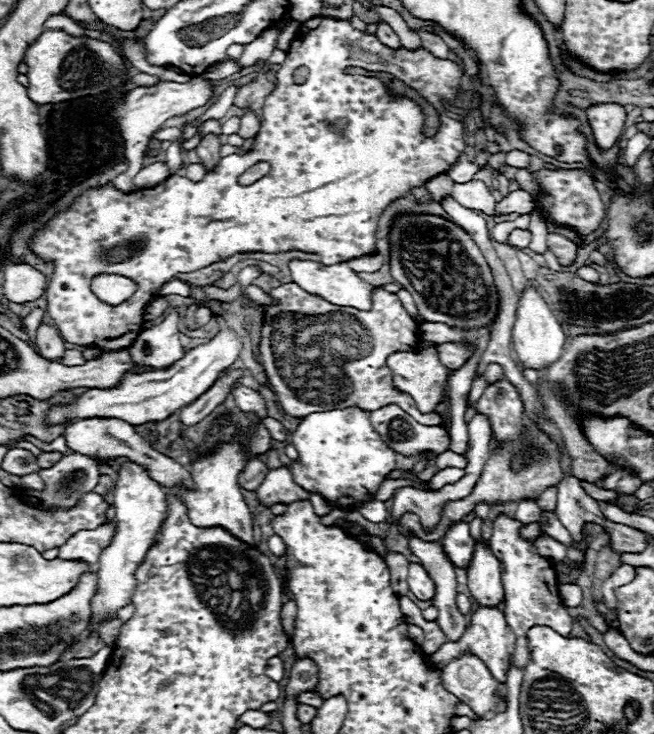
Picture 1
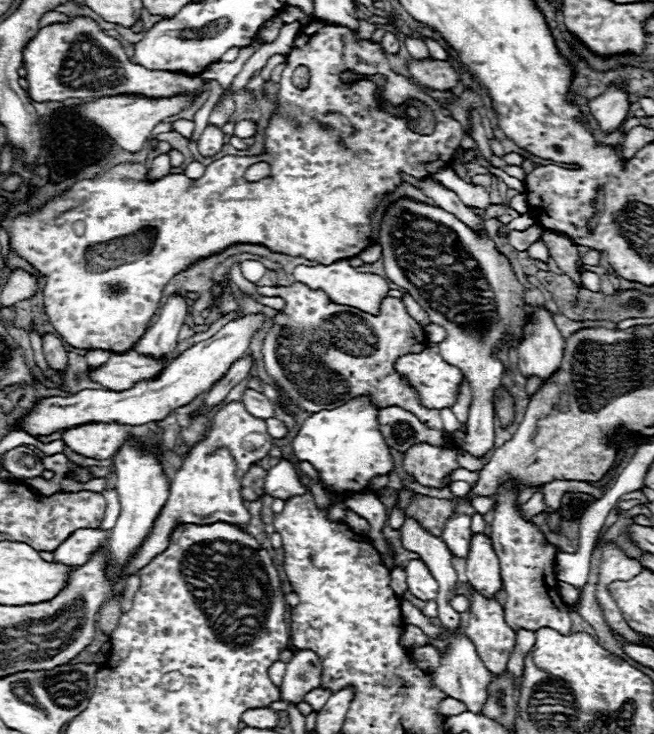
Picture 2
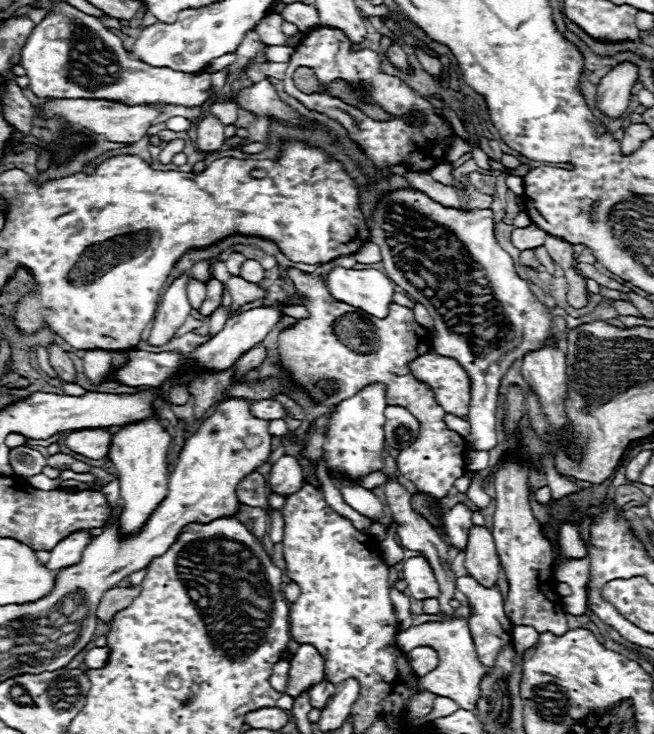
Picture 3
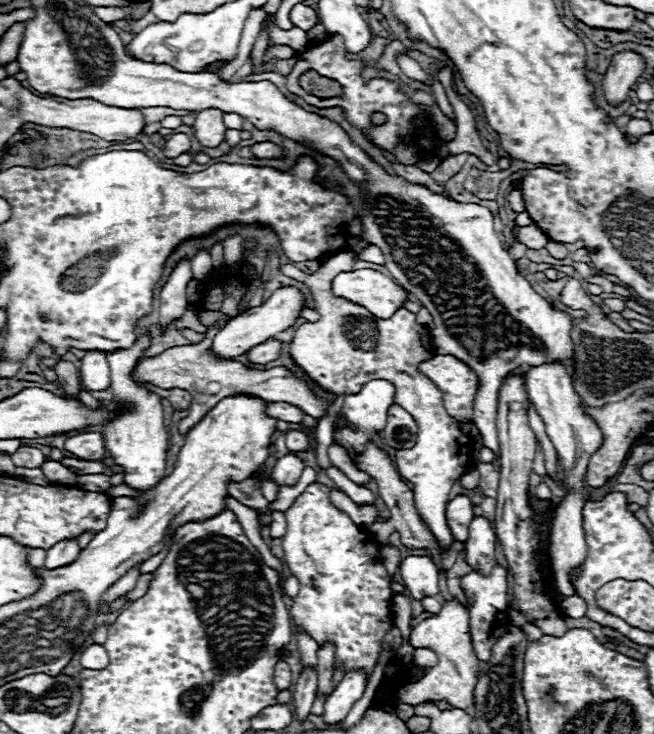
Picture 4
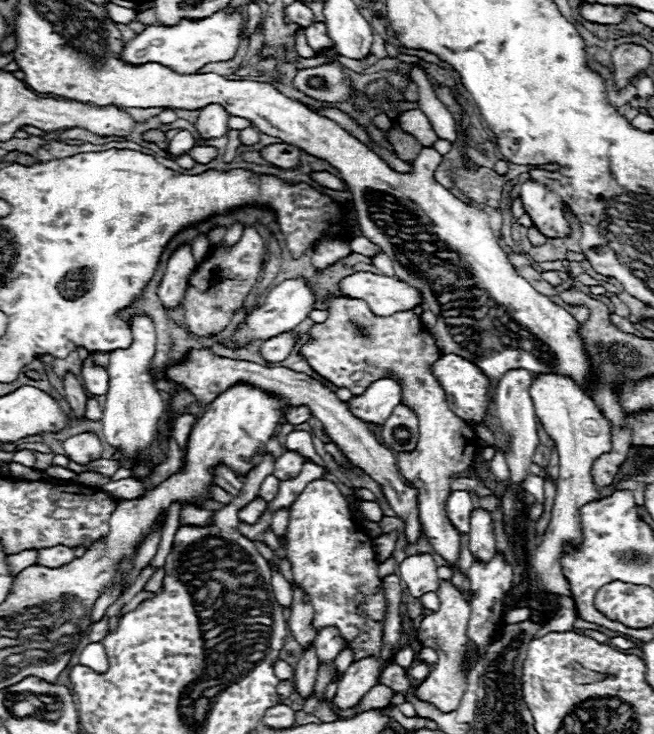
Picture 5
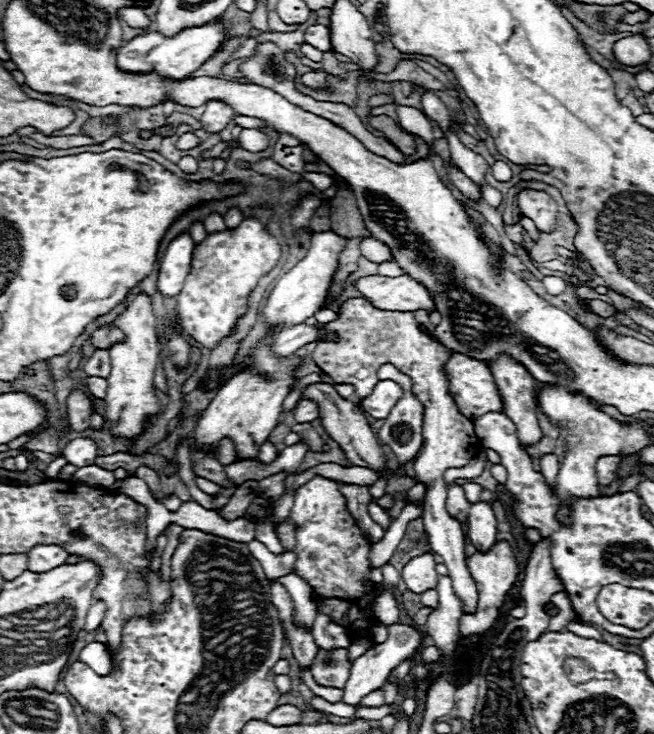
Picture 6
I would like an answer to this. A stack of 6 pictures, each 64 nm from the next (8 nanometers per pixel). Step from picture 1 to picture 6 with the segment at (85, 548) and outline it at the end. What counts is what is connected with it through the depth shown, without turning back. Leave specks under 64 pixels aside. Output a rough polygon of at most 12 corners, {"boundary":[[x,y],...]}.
{"boundary":[[54,544],[28,552],[28,570],[46,572],[70,554]]}

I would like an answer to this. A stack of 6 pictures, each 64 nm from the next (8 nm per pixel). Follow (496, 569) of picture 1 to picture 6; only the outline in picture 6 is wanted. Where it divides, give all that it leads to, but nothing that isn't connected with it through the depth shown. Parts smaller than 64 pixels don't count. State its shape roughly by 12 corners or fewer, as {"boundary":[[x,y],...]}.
{"boundary":[[486,502],[468,512],[468,540],[478,552],[496,544],[496,518]]}

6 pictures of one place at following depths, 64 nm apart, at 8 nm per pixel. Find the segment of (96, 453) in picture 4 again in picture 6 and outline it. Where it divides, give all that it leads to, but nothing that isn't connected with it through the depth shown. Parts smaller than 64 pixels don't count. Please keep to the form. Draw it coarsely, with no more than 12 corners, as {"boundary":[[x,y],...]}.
{"boundary":[[74,438],[62,456],[70,464],[94,464],[98,446],[90,438]]}

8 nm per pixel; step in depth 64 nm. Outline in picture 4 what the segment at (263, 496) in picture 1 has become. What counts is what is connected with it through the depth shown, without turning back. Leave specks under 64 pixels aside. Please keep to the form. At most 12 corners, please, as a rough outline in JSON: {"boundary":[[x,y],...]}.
{"boundary":[[294,454],[276,460],[270,478],[294,486],[304,470]]}

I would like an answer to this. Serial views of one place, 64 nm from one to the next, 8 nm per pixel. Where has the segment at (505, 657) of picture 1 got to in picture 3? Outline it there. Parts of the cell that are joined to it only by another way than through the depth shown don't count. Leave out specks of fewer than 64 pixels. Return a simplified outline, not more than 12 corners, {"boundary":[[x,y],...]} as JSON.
{"boundary":[[462,576],[470,604],[468,628],[484,666],[510,642],[504,598]]}

